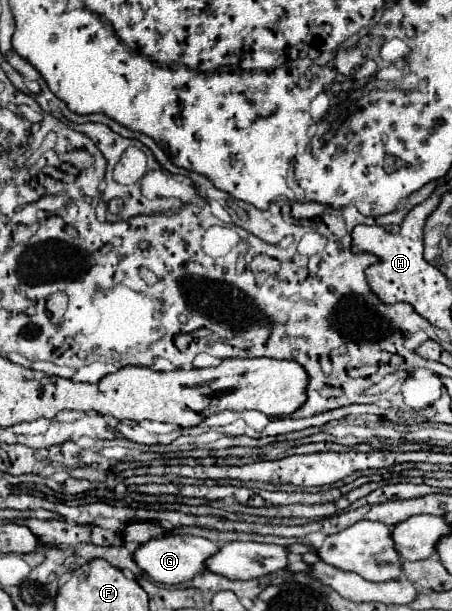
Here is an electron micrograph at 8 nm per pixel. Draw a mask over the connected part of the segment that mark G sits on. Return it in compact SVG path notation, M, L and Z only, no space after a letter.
M170 534L166 538L158 538L158 540L150 540L144 546L138 546L134 550L134 560L136 564L148 572L148 576L160 584L180 584L186 580L192 580L194 576L206 572L206 560L210 556L214 556L214 552L218 552L218 544L208 540L208 538L200 538L200 536L190 536L190 534Z

